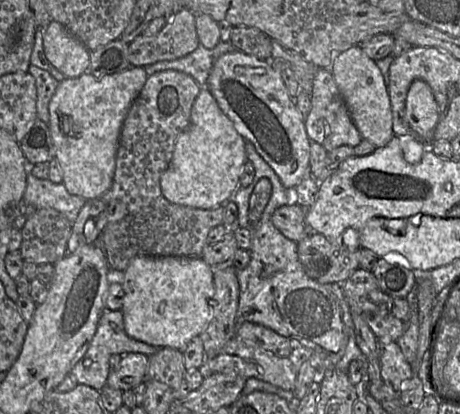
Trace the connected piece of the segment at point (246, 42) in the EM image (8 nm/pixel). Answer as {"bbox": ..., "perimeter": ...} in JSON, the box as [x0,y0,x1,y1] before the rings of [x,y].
{"bbox":[230,27,272,62],"perimeter":[[[232,27],[230,43],[235,49],[269,62],[272,59],[272,39],[257,28]]]}

